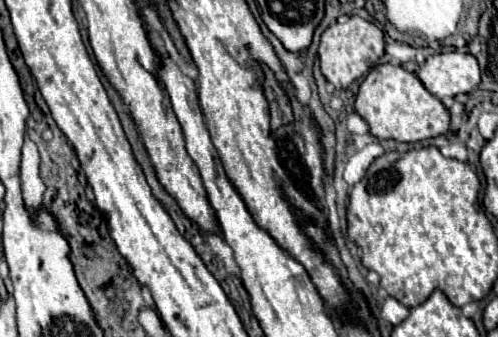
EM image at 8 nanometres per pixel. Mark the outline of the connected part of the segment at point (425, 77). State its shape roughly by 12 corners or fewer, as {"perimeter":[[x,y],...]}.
{"perimeter":[[471,53],[427,57],[417,77],[443,99],[473,91],[481,71]]}

